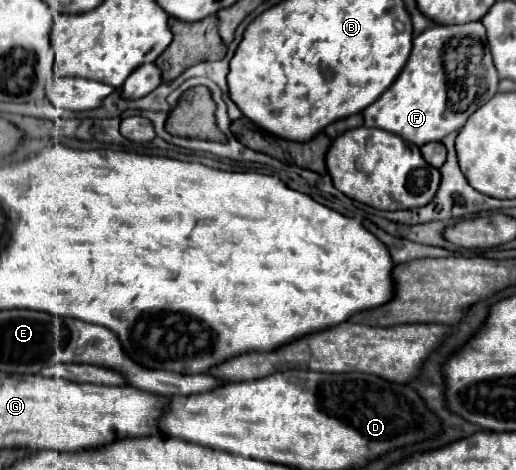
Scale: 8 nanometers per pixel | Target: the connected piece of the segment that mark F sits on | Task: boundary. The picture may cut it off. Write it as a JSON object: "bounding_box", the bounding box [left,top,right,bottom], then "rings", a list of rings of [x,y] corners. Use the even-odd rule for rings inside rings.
{"bounding_box":[363,22,499,146],"rings":[[[481,22],[461,26],[433,26],[413,38],[411,56],[387,92],[363,110],[365,126],[381,128],[403,140],[423,146],[461,130],[465,120],[497,94],[499,74]],[[471,70],[471,106],[469,106]]]}

